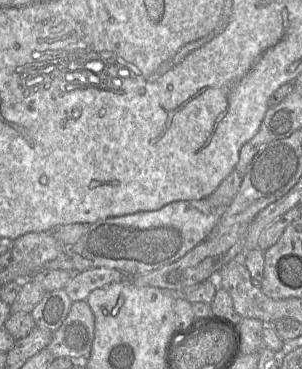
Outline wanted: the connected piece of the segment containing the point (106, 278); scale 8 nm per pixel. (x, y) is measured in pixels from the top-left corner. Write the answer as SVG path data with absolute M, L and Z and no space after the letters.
M107 267L92 268L73 273L64 290L73 302L85 301L93 290L120 282L125 278L128 277L117 269Z

